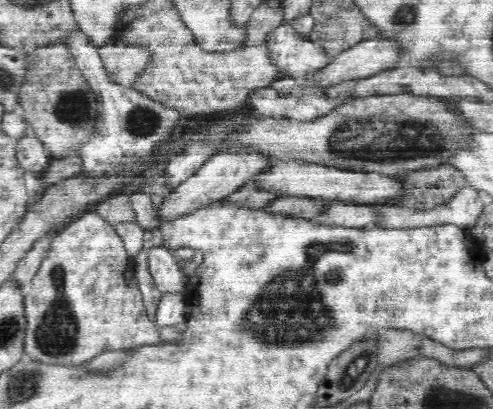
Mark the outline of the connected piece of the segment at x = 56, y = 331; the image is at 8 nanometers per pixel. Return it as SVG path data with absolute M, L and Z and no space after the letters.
M94 208L79 214L65 225L51 248L33 277L24 300L28 319L24 352L32 360L65 365L87 363L109 351L129 350L159 342L161 326L148 315L140 287L137 286L133 258L125 248L124 238L109 220L101 217Z

